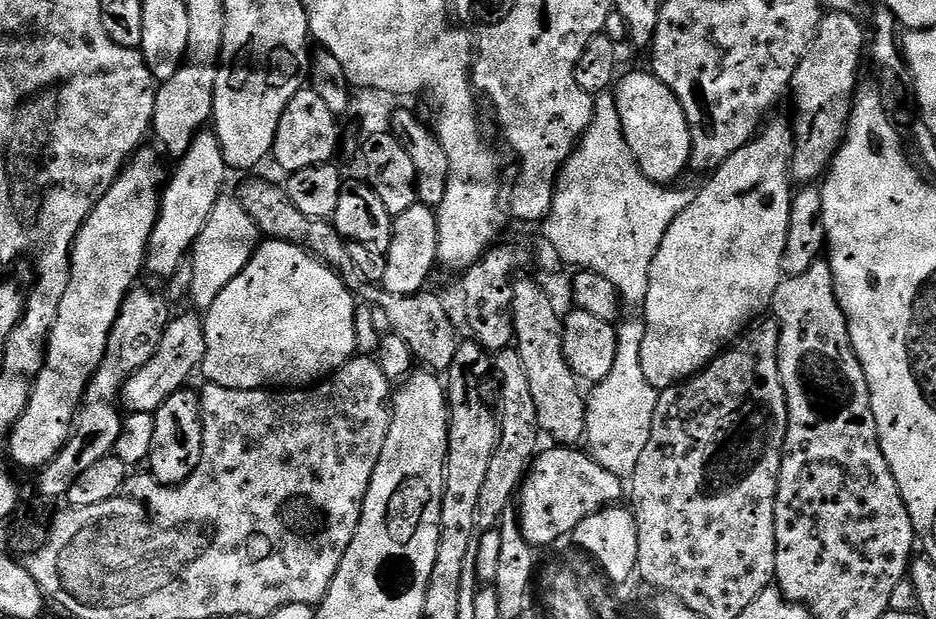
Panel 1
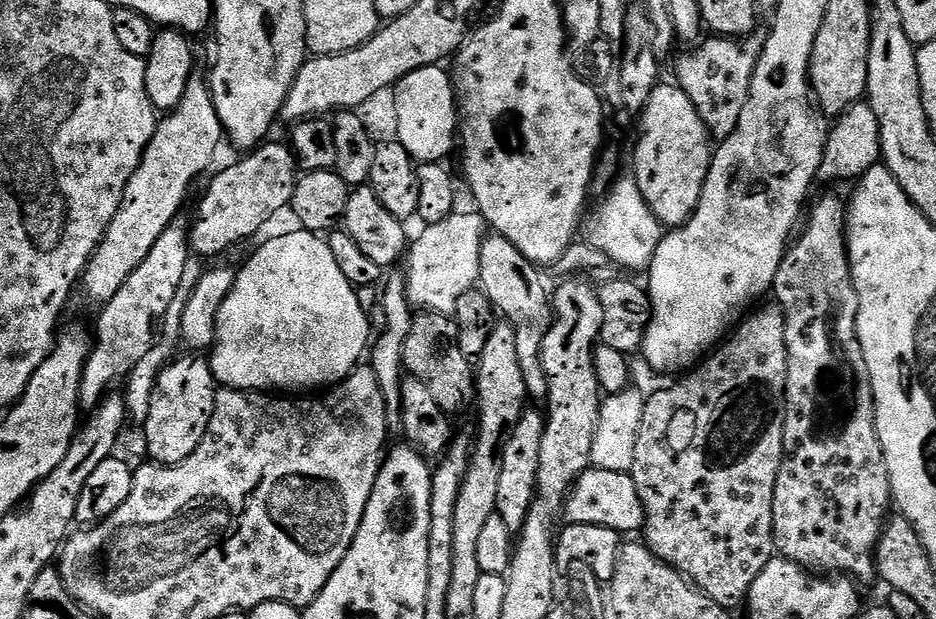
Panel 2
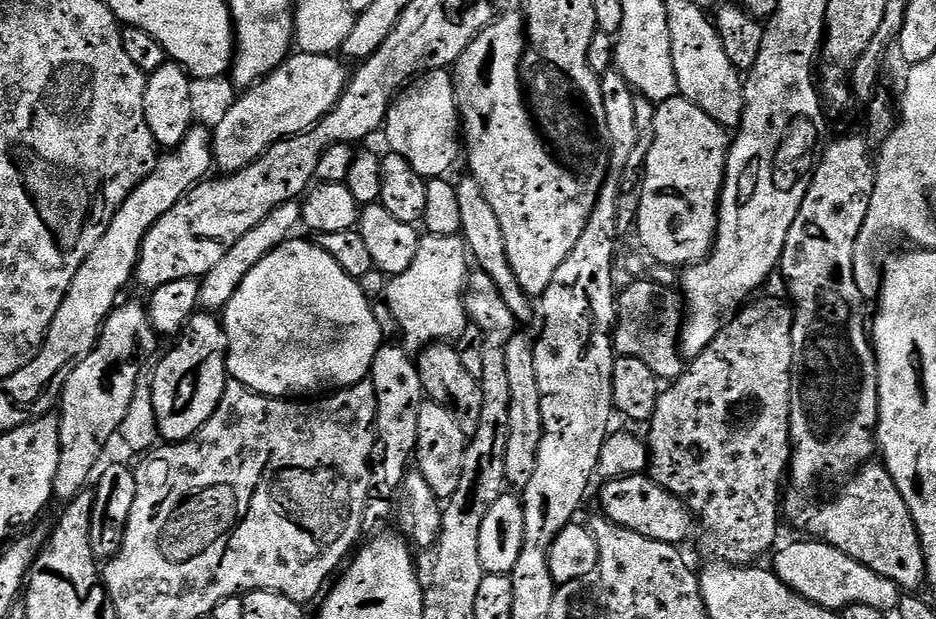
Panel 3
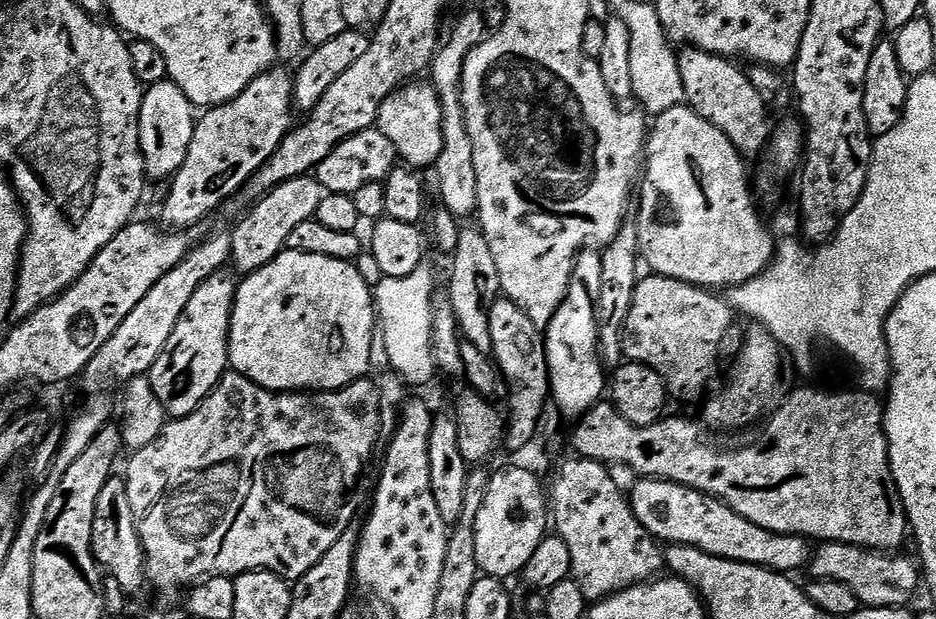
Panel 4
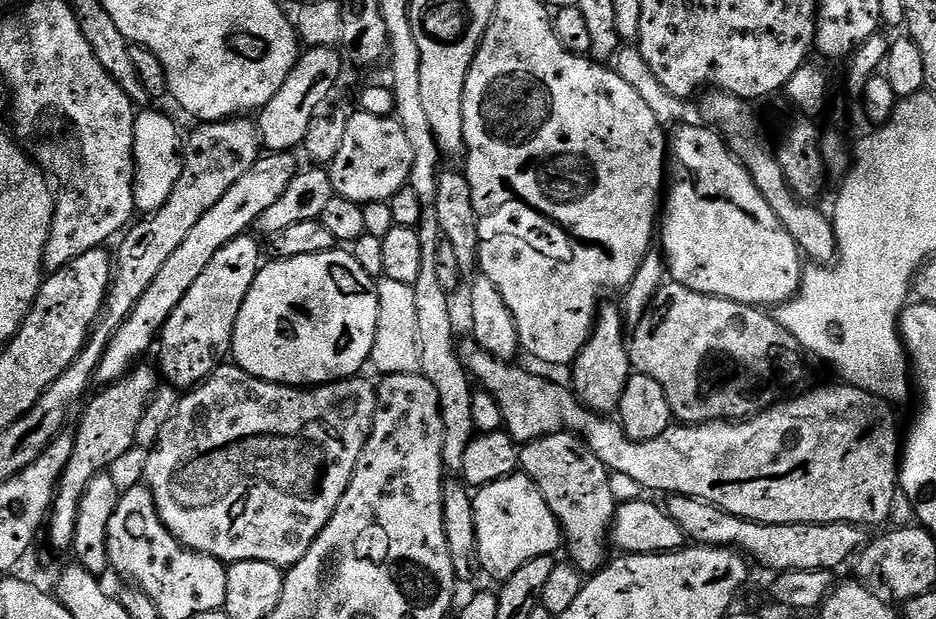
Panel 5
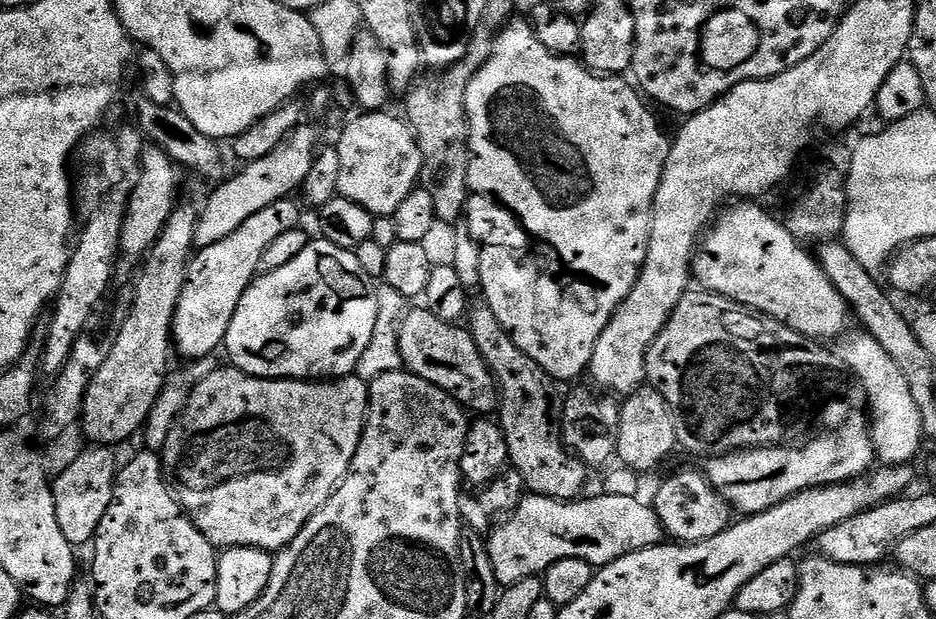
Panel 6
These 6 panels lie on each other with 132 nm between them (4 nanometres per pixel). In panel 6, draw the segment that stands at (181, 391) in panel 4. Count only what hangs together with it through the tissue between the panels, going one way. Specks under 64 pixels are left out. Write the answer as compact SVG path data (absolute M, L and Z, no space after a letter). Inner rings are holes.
M292 198L279 200L266 206L266 210L258 210L258 214L246 218L234 234L222 238L222 242L214 242L214 246L199 249L193 255L188 264L188 281L172 320L172 335L179 355L181 352L189 361L196 361L215 353L223 345L242 294L246 294L260 272L266 246L270 246L278 234L301 223L300 208L294 201Z

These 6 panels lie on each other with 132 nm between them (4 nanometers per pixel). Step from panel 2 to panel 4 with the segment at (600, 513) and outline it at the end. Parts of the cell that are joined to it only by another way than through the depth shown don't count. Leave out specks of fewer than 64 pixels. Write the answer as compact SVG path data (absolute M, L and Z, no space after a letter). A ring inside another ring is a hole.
M637 479L630 489L630 503L634 518L638 518L646 531L665 545L694 546L711 556L785 574L796 574L799 568L807 569L814 555L813 545L805 537L766 530L742 518L742 514L715 496L707 496L669 480Z

